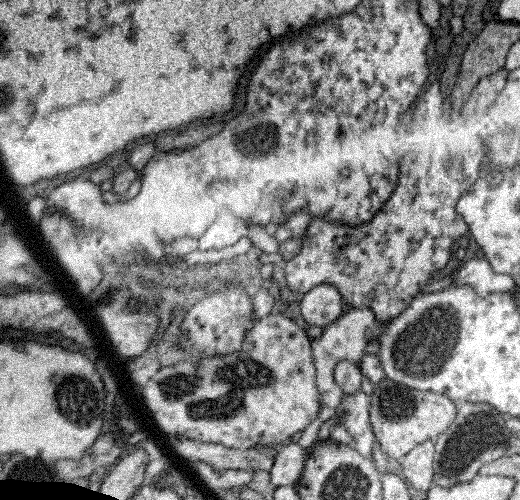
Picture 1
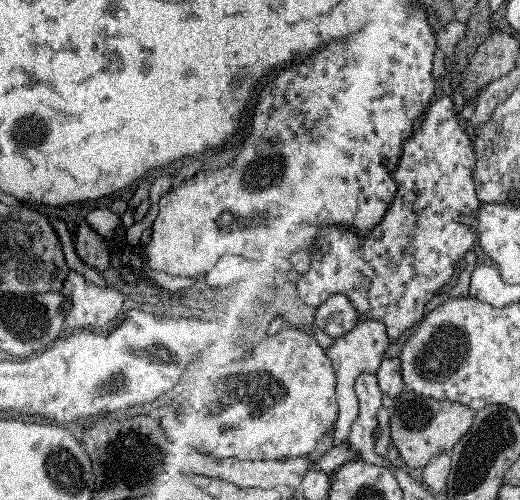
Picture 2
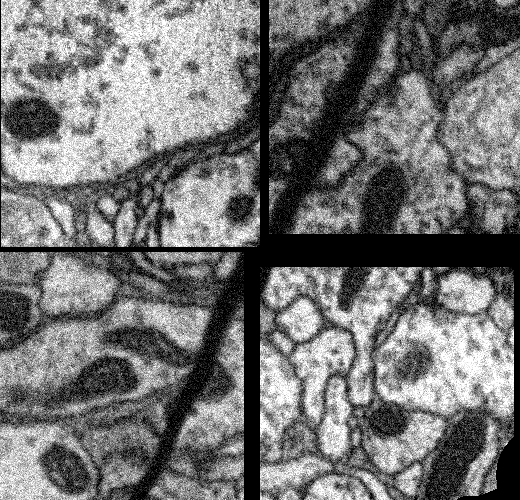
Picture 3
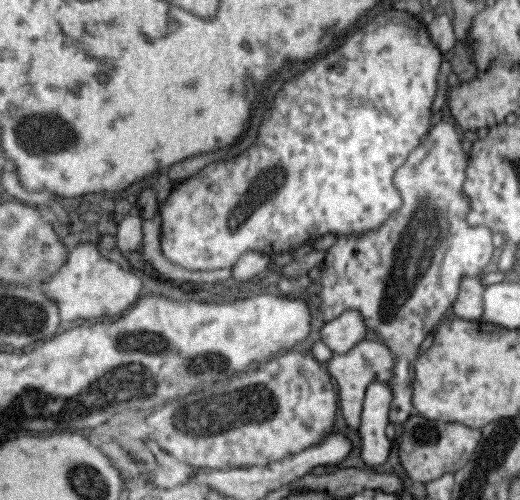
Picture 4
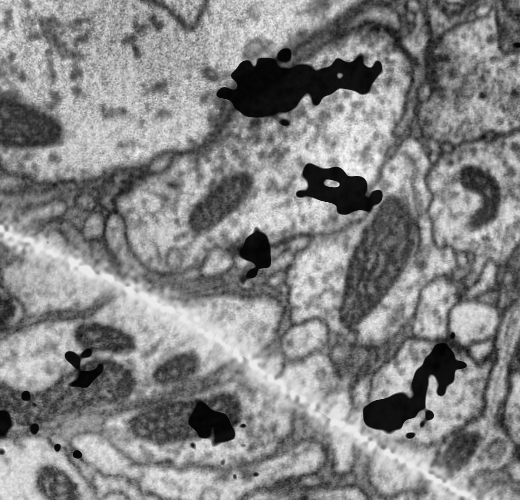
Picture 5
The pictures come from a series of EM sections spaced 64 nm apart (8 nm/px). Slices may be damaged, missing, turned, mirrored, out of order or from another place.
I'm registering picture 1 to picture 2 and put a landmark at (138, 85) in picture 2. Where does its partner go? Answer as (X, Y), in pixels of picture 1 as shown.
(121, 54)

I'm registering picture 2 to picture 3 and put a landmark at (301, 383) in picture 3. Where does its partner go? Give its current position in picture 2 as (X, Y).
(335, 375)

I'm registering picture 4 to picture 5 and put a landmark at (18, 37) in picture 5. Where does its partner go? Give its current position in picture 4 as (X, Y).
(39, 48)

